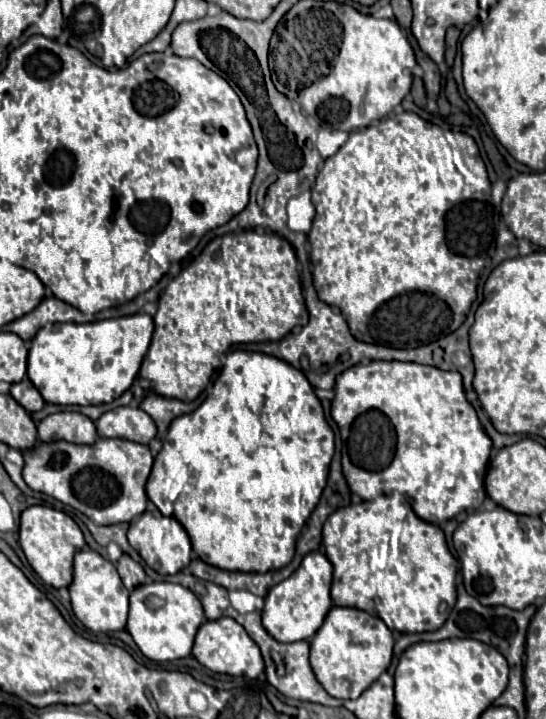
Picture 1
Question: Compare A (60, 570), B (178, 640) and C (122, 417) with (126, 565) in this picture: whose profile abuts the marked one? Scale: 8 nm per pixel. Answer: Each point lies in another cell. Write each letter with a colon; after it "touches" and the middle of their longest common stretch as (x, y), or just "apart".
A: apart
B: touches (137, 585)
C: apart

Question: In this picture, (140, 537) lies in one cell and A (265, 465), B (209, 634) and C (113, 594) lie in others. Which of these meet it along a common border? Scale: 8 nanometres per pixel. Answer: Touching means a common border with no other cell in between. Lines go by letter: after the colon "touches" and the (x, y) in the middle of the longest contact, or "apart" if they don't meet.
A: touches (180, 525)
B: apart
C: apart

